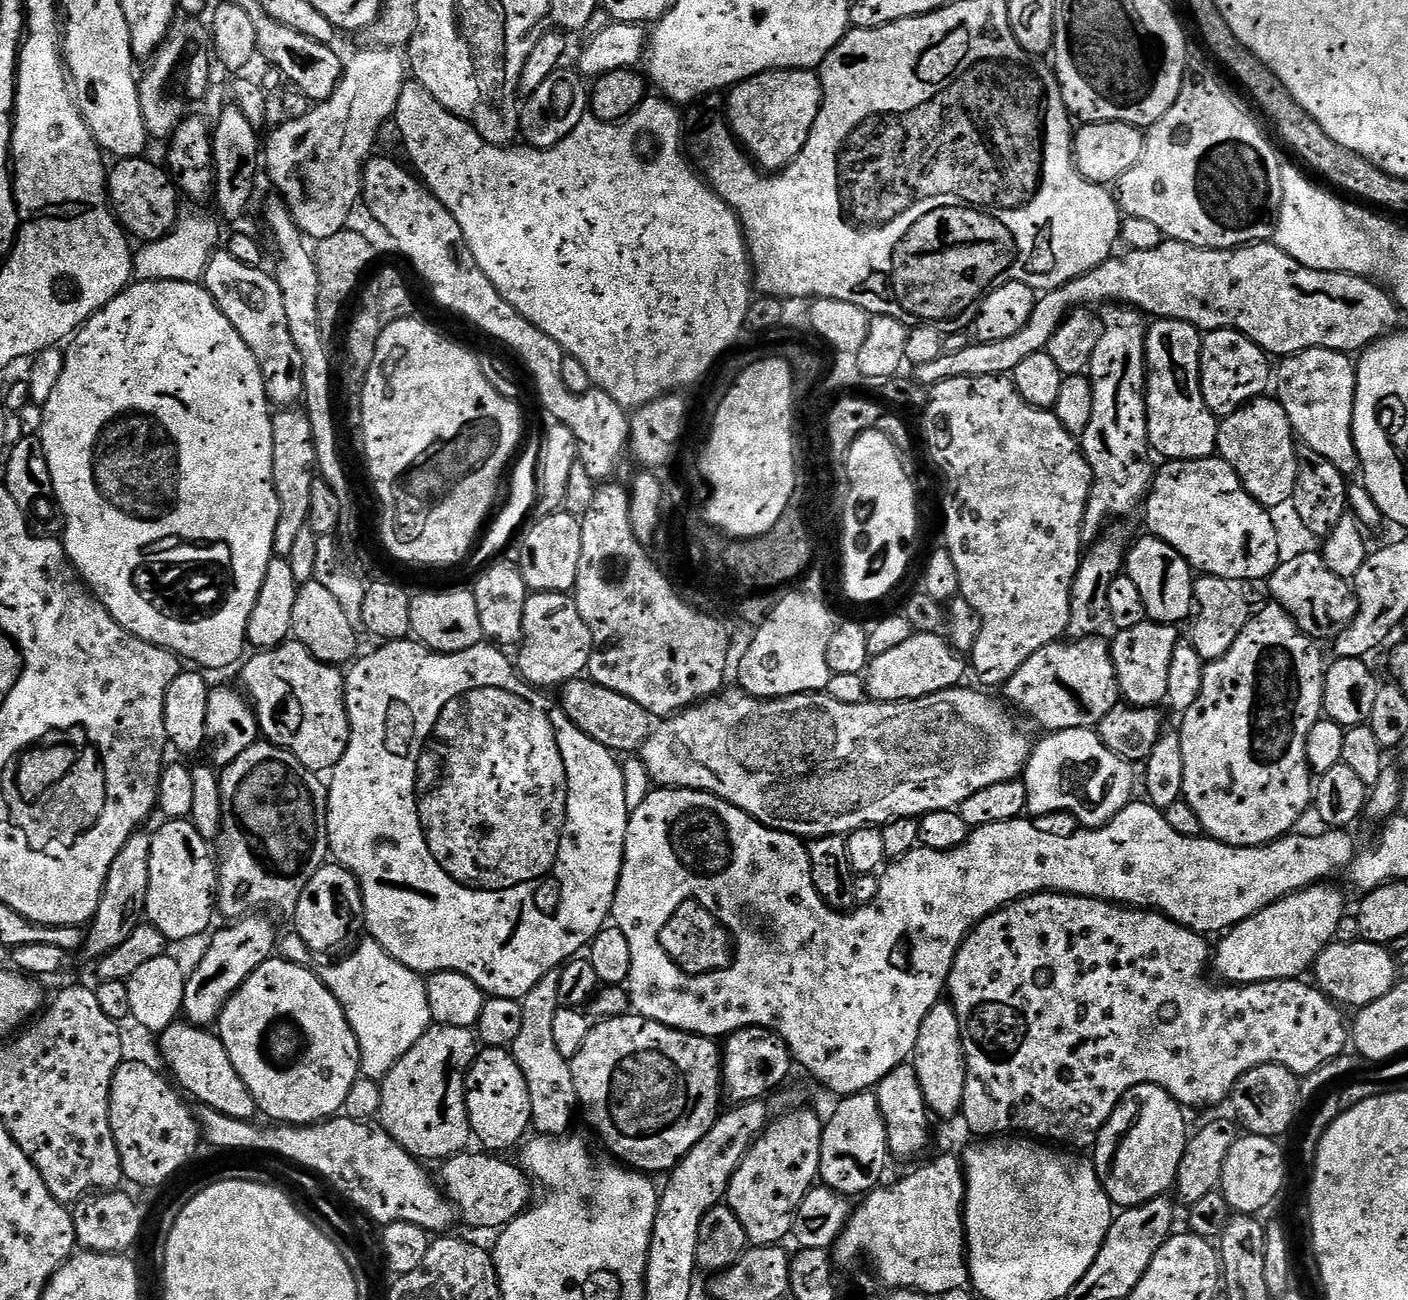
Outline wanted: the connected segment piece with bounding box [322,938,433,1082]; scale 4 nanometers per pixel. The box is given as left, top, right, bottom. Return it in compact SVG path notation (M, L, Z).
M364 938L356 948L353 956L345 958L341 964L332 964L322 972L324 985L338 998L360 1047L360 1070L365 1077L383 1081L390 1069L397 1064L405 1054L426 1034L433 1023L428 1005L428 985L422 979L421 973L412 972L402 962L398 962L376 940Z

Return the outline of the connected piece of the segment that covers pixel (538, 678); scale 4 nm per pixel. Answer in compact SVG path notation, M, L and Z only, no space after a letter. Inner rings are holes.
M532 592L526 602L526 614L522 614L522 634L520 635L518 651L520 651L520 664L518 660L518 671L527 684L531 684L537 689L549 690L548 688L556 687L556 689L559 689L561 686L569 684L570 681L583 677L588 671L588 659L592 653L592 639L590 638L590 630L586 626L586 622L582 622L582 614L578 614L578 606L576 605L575 599L573 599L571 595L563 592Z

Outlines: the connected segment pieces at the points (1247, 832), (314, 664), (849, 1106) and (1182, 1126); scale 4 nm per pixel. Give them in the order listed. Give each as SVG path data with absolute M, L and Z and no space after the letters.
M1269 603L1269 608L1258 611L1248 619L1245 628L1238 634L1230 650L1212 663L1205 663L1204 677L1202 678L1202 690L1198 694L1198 702L1190 706L1182 714L1184 720L1178 725L1180 741L1182 742L1182 778L1184 779L1183 799L1198 814L1198 822L1202 822L1205 833L1219 844L1229 844L1232 848L1262 848L1287 836L1292 828L1303 818L1314 804L1314 773L1308 766L1306 758L1306 738L1310 738L1310 730L1322 719L1324 711L1324 674L1326 671L1326 659L1320 653L1321 645L1311 636L1297 628L1295 622L1285 608L1279 604Z
M294 638L285 640L277 648L251 654L252 657L249 655L243 661L240 680L260 723L263 739L285 748L314 773L324 774L335 768L348 745L345 673L339 667L314 659L310 650Z
M875 1091L846 1096L839 1103L832 1121L824 1124L819 1179L843 1196L860 1198L881 1187L880 1179L888 1172L888 1131Z
M1143 1084L1132 1089L1130 1096L1136 1099L1132 1129L1121 1138L1108 1173L1105 1171L1102 1176L1104 1193L1120 1210L1137 1208L1165 1195L1167 1188L1175 1185L1190 1135L1190 1127L1184 1121L1185 1109L1166 1089L1156 1084Z

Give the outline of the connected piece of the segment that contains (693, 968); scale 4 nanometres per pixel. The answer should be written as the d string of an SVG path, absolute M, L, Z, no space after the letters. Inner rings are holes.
M688 902L682 908L674 908L656 934L656 944L664 952L664 958L686 978L712 978L732 974L734 964L734 938L730 930Z

